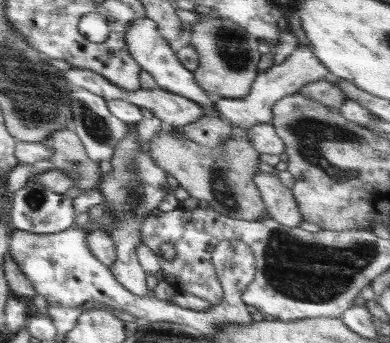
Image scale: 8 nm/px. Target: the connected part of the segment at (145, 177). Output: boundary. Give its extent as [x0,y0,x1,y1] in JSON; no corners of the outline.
[97,124,171,296]

